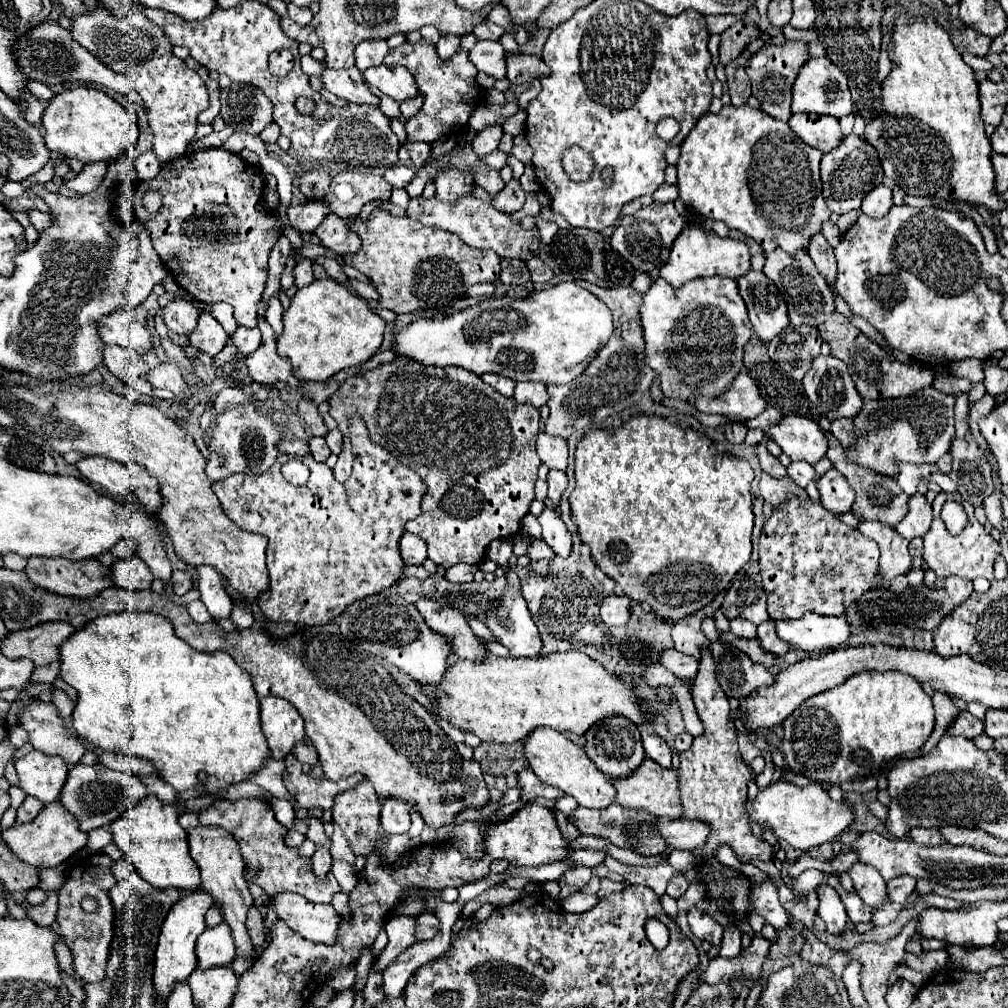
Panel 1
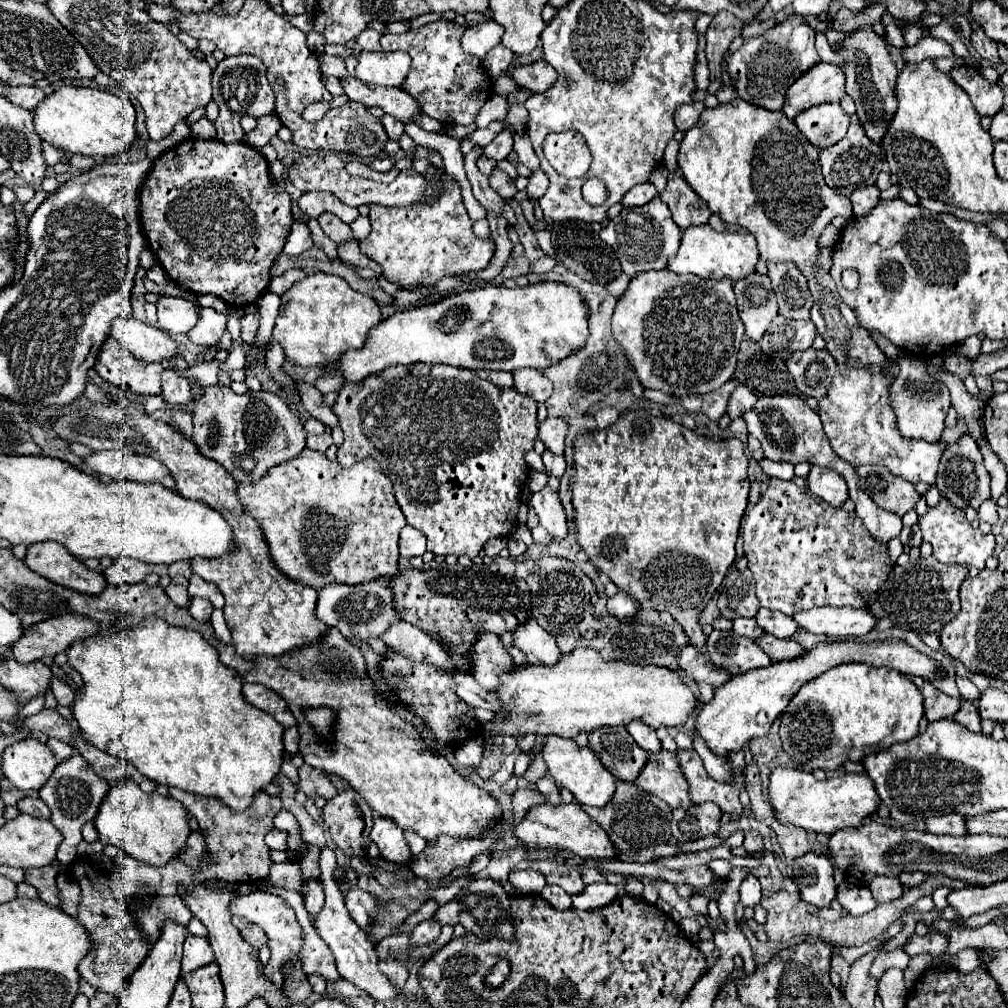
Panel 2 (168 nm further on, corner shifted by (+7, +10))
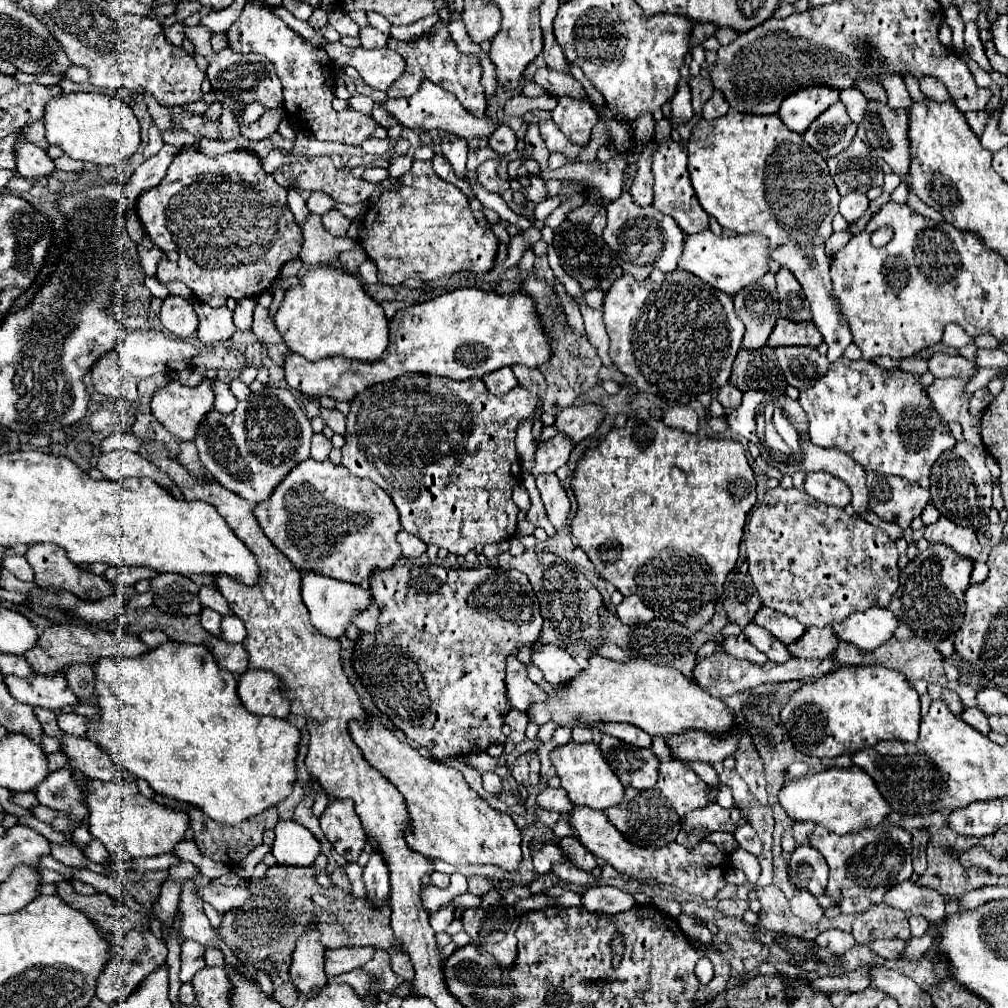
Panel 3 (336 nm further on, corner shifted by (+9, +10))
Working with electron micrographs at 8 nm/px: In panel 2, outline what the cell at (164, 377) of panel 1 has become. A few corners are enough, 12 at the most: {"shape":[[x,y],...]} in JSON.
{"shape":[[164,369],[162,397],[170,405],[192,401],[190,385]]}

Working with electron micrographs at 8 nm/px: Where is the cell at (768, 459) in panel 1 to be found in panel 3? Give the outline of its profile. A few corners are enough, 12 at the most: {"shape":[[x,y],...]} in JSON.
{"shape":[[794,487],[744,541],[762,603],[806,627],[888,607],[886,531]]}

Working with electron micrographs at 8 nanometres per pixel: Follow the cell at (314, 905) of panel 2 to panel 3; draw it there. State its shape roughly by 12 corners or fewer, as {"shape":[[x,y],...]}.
{"shape":[[318,929],[298,939],[290,979],[298,993],[326,985]]}

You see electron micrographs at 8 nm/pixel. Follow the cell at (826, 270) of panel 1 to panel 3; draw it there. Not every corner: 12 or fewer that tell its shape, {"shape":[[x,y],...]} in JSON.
{"shape":[[902,359],[900,369],[926,373],[926,359]]}

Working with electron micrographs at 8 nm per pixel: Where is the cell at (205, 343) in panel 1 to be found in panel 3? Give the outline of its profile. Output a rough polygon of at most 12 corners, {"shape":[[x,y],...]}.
{"shape":[[196,301],[202,345],[222,345],[234,335],[232,311]]}

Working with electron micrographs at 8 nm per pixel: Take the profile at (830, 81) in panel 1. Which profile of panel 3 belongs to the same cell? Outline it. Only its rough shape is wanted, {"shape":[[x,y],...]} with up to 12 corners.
{"shape":[[806,87],[782,101],[778,117],[804,133],[838,103],[840,91]]}

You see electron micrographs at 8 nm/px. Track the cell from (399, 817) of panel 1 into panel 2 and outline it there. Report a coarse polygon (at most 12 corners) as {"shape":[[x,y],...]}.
{"shape":[[376,815],[370,839],[380,857],[404,865],[412,857],[392,819]]}

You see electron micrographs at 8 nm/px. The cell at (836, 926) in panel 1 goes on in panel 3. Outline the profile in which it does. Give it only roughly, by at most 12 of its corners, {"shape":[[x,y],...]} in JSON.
{"shape":[[800,845],[790,859],[790,879],[812,895],[828,883],[826,861]]}

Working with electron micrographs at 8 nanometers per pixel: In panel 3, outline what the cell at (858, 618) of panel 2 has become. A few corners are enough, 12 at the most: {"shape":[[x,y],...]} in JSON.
{"shape":[[890,609],[852,613],[832,629],[842,641],[874,651],[900,623]]}

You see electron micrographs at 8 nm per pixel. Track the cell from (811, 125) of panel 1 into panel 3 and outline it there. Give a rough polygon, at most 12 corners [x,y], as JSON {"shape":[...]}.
{"shape":[[844,103],[832,105],[804,133],[824,159],[842,153],[858,125]]}

